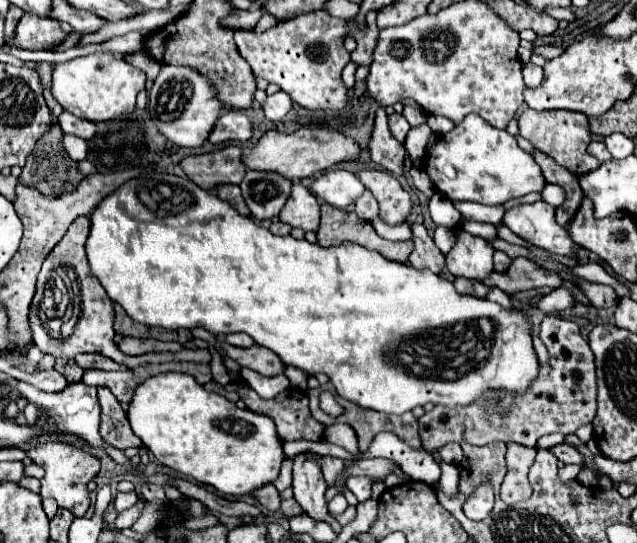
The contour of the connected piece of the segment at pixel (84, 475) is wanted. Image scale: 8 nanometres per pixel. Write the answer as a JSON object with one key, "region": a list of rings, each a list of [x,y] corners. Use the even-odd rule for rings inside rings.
{"region":[[[44,443],[44,445],[38,445],[38,449],[30,449],[28,451],[28,457],[42,465],[46,475],[42,477],[42,491],[40,495],[42,497],[52,497],[58,501],[60,507],[68,509],[70,513],[74,513],[76,517],[84,517],[88,505],[90,505],[90,497],[88,497],[88,491],[86,491],[86,485],[88,481],[98,473],[100,469],[100,461],[90,455],[90,453],[84,453],[76,447],[70,447],[70,445],[54,445],[54,443]]]}

